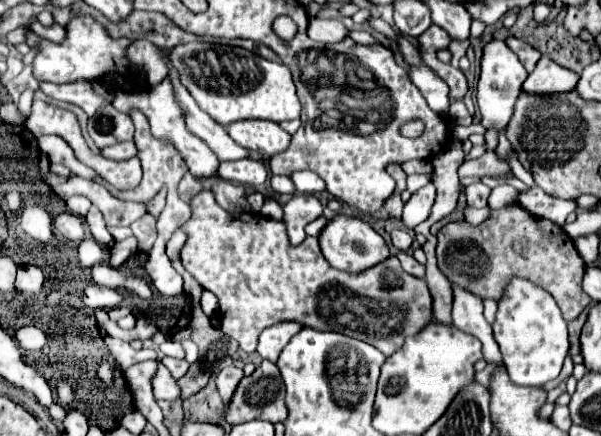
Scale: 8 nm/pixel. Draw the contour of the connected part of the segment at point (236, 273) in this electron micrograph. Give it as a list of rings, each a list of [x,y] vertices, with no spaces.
[[[211,191],[197,193],[189,205],[191,217],[179,227],[187,235],[181,249],[181,263],[203,289],[217,295],[221,331],[237,339],[239,347],[248,353],[256,350],[257,337],[265,327],[279,321],[297,321],[305,327],[337,331],[361,341],[369,341],[369,345],[377,347],[385,357],[389,357],[393,351],[401,349],[407,335],[419,333],[433,321],[433,297],[429,287],[423,279],[405,273],[395,255],[361,271],[359,275],[353,275],[333,269],[325,257],[321,257],[319,241],[315,237],[305,237],[301,245],[291,247],[283,221],[261,215],[253,217],[249,211],[231,215],[217,205]]]

